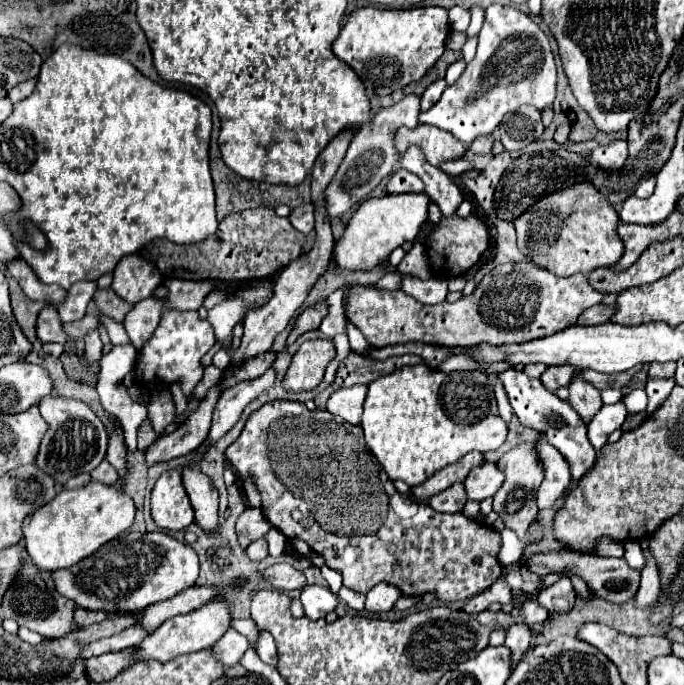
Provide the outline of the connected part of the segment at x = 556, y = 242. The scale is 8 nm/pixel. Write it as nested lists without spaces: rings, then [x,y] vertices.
[[[587,183],[571,185],[551,193],[515,219],[519,251],[537,267],[559,277],[571,277],[573,273],[589,275],[593,269],[615,265],[623,255],[623,243],[617,235],[617,225],[617,211],[597,189]]]

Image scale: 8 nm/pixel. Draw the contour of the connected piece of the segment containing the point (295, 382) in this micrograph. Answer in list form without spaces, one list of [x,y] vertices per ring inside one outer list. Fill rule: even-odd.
[[[315,339],[305,341],[299,351],[293,355],[293,361],[287,369],[285,379],[281,381],[285,391],[311,391],[315,389],[325,375],[325,367],[335,357],[333,341]]]

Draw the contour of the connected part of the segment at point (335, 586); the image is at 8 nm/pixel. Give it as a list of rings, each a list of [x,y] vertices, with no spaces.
[[[323,565],[323,567],[321,567],[321,575],[323,575],[323,579],[329,583],[329,589],[333,589],[333,593],[337,593],[337,591],[341,589],[341,585],[343,585],[343,583],[341,583],[343,577],[341,577],[339,571],[335,571],[335,569]]]

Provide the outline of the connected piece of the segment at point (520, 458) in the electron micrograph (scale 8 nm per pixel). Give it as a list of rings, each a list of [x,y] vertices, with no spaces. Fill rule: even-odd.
[[[523,443],[519,447],[511,449],[497,461],[497,467],[503,471],[505,483],[493,497],[493,511],[499,515],[499,519],[505,523],[505,527],[509,527],[515,533],[525,533],[525,529],[529,527],[529,521],[533,521],[537,515],[535,493],[543,481],[543,469],[537,461],[533,443]]]

